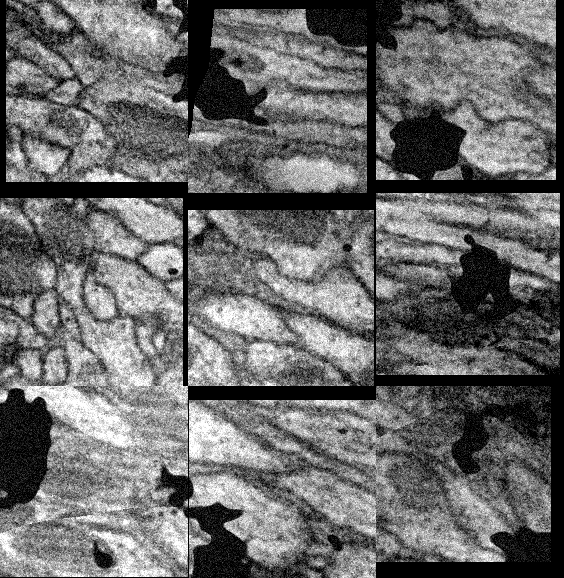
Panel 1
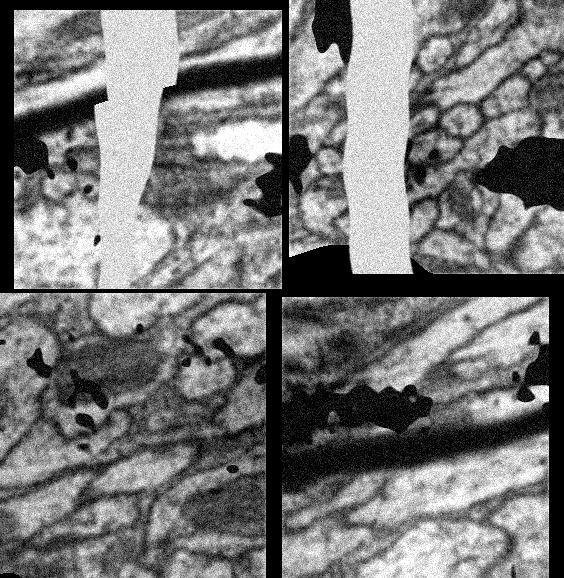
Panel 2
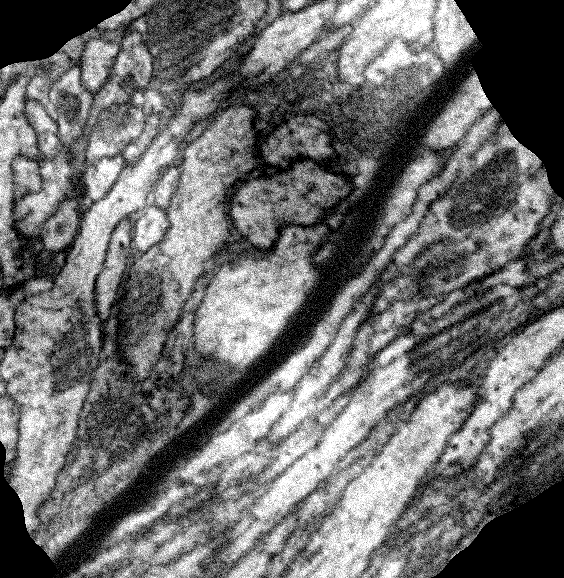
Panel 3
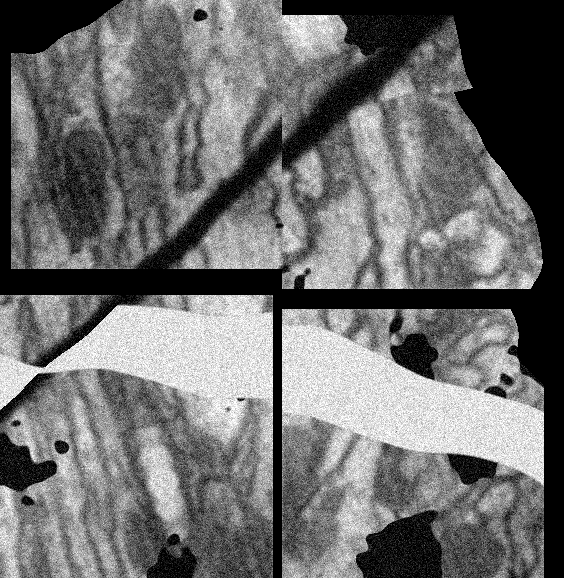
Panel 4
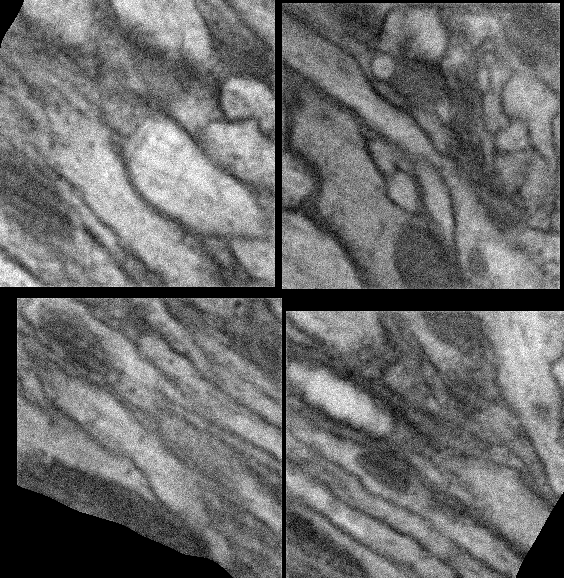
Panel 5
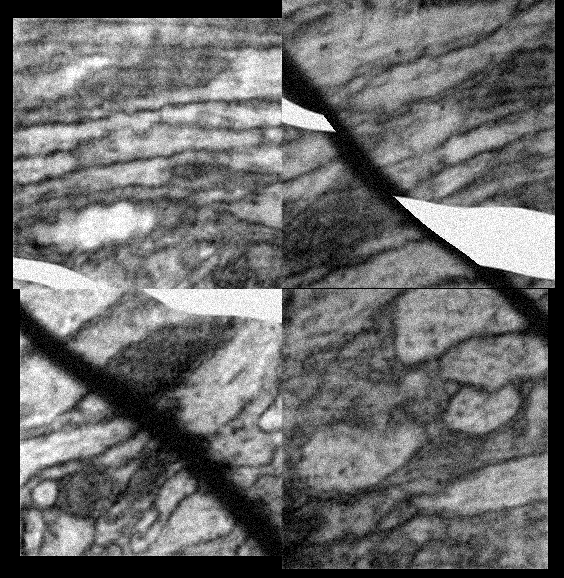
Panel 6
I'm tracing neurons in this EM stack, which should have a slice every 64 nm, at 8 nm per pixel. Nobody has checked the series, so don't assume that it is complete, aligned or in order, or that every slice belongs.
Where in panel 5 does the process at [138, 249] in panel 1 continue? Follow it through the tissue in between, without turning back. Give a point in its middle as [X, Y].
[511, 168]

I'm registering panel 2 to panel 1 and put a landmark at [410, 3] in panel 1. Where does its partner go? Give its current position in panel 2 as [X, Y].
[82, 175]

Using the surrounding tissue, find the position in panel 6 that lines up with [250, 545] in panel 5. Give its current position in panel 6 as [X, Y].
[98, 26]

